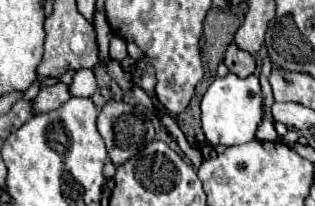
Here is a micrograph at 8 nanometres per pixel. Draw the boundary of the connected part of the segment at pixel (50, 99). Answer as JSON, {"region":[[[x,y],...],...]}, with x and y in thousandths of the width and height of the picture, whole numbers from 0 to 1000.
{"region":[[[181,403],[168,422],[137,422],[111,481],[98,481],[98,519],[105,549],[149,549],[181,529],[187,510],[200,510],[219,481],[219,442],[206,403]]]}

